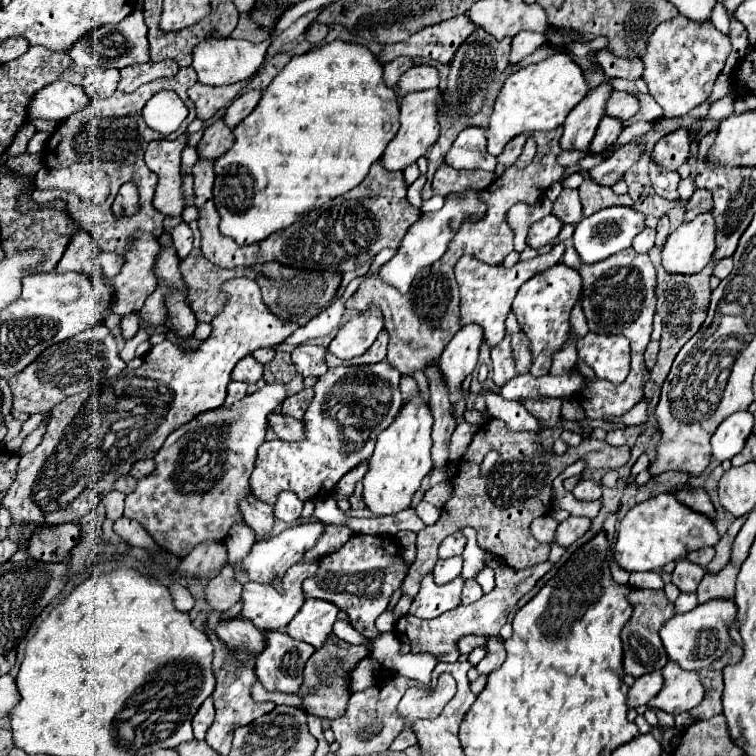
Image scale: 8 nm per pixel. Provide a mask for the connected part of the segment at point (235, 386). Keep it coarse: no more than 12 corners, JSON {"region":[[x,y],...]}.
{"region":[[228,384],[226,406],[242,400],[246,396],[246,384]]}

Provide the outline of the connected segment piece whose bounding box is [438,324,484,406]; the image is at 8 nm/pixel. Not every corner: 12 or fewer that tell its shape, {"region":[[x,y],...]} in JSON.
{"region":[[462,326],[438,360],[458,400],[458,386],[478,364],[480,326]]}

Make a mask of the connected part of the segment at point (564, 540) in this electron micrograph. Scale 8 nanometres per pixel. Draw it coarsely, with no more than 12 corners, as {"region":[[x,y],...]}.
{"region":[[574,518],[558,524],[554,542],[566,548],[588,528],[590,518]]}

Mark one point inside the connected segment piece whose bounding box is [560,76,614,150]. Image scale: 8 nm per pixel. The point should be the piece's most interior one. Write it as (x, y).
(580, 126)

